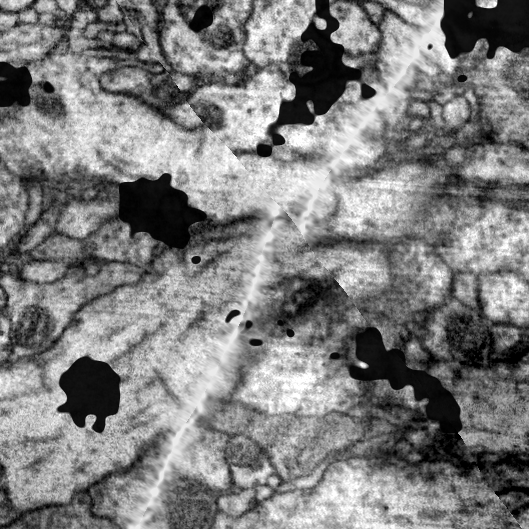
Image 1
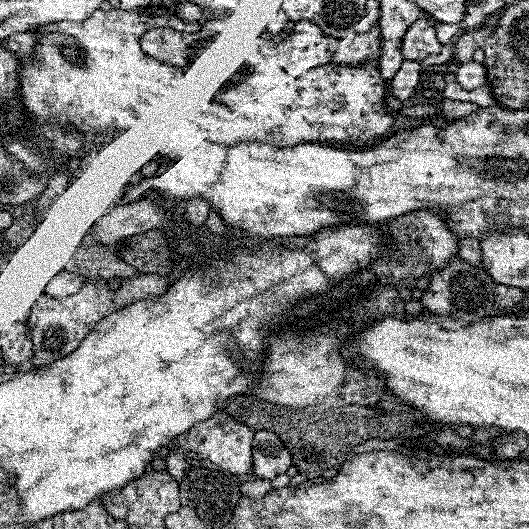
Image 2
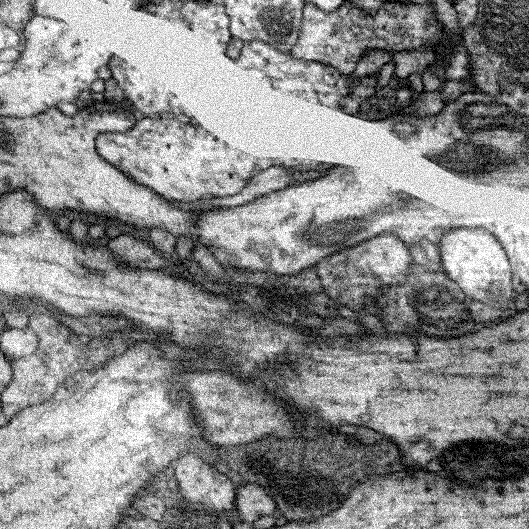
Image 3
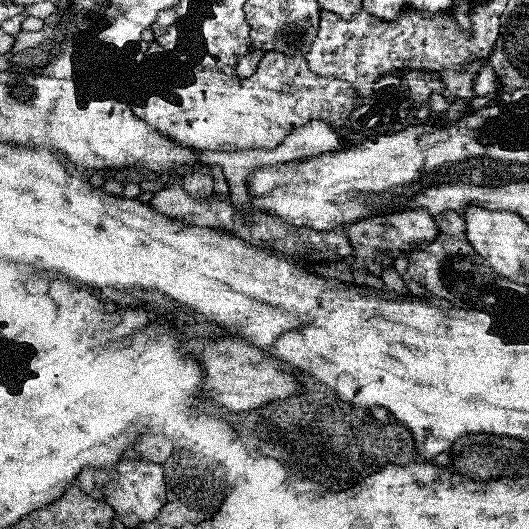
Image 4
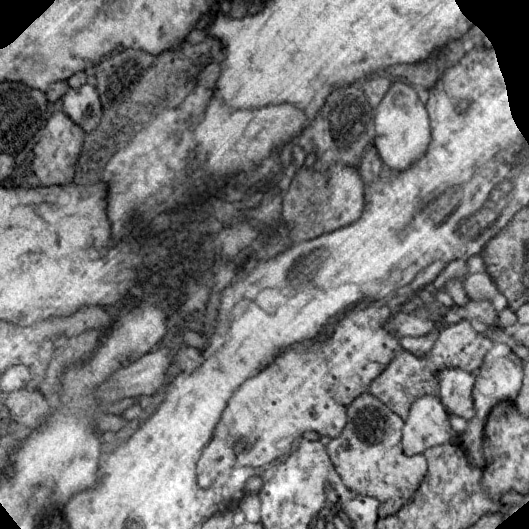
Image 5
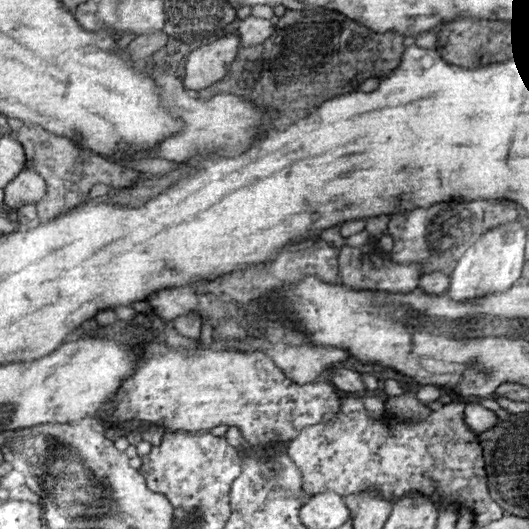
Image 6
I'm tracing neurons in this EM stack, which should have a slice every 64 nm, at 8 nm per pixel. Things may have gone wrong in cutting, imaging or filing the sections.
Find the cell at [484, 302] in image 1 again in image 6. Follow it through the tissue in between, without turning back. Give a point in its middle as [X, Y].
[492, 264]

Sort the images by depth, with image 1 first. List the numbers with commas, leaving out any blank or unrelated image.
1, 2, 5, 3, 4, 6

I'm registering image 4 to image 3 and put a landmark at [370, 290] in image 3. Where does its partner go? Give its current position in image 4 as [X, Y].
[402, 259]

